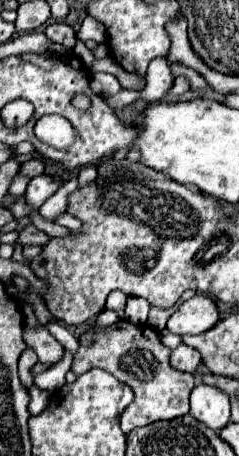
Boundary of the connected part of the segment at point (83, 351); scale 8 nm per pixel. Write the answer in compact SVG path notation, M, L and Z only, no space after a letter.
M119 320L105 332L97 334L93 346L79 346L71 370L79 376L91 368L103 368L135 392L135 400L121 414L121 428L125 434L129 434L137 426L145 426L155 420L173 420L189 412L189 394L195 386L195 376L171 368L169 356L171 350L159 340L157 330L147 324Z

